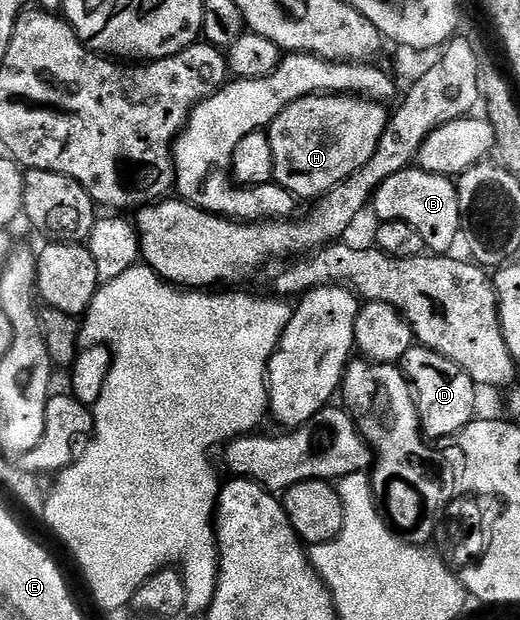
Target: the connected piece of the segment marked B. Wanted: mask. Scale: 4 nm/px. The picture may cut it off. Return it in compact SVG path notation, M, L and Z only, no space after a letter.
M417 168L401 170L380 184L372 199L381 221L404 220L424 236L427 251L442 256L454 246L458 233L464 230L464 211L458 198L457 185L445 174L429 174Z

